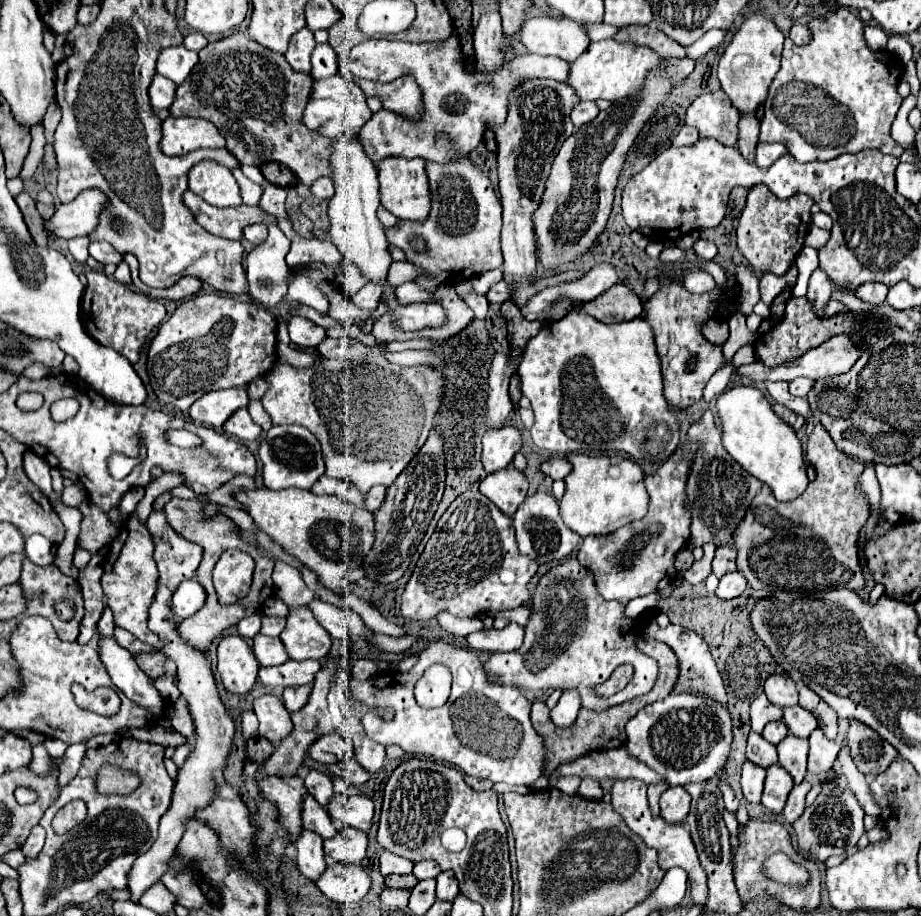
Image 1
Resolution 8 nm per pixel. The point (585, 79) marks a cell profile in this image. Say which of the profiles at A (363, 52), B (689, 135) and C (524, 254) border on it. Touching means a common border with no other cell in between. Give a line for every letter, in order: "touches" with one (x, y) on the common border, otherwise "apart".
A: touches (568, 72)
B: apart
C: touches (574, 90)

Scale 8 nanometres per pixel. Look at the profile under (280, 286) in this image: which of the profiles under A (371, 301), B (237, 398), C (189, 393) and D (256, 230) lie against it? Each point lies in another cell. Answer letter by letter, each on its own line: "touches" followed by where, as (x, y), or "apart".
A: apart
B: apart
C: touches (261, 304)
D: touches (265, 238)

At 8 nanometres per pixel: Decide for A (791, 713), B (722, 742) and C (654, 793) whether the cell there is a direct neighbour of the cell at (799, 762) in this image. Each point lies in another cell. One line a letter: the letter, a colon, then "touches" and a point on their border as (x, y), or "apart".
A: touches (797, 736)
B: apart
C: apart

